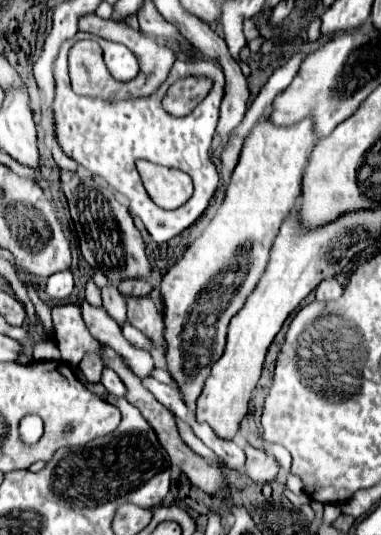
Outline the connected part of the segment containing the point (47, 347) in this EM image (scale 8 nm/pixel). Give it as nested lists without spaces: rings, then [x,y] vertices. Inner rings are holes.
[[[52,340],[44,342],[33,342],[33,355],[34,361],[47,361],[54,360],[60,361],[61,355],[56,343]],[[47,359],[47,360],[43,360]]]

